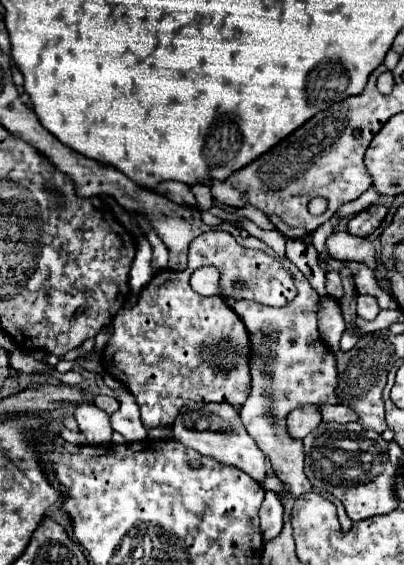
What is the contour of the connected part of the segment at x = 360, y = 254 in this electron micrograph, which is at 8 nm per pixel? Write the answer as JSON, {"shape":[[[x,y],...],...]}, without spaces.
{"shape":[[[335,231],[329,239],[327,239],[327,251],[333,259],[337,261],[361,261],[365,265],[369,265],[375,271],[375,277],[379,281],[379,285],[383,287],[383,291],[387,291],[387,285],[383,283],[385,275],[377,271],[377,261],[375,261],[375,247],[371,245],[369,239],[363,237],[355,237],[347,231]]]}

